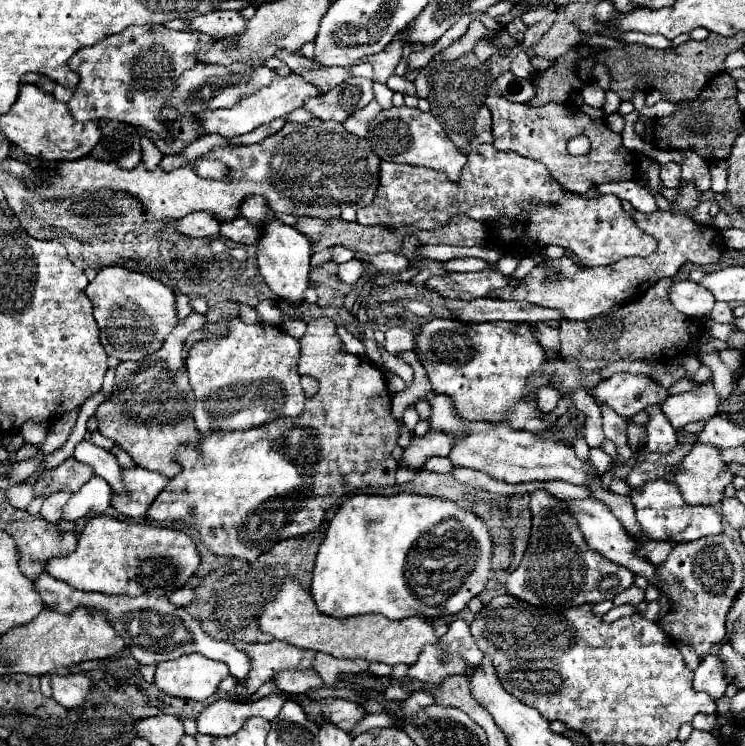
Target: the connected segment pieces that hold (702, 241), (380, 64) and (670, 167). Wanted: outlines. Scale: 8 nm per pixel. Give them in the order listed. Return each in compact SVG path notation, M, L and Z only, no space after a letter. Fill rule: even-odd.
M682 182L680 186L680 196L676 200L676 210L678 212L664 212L658 210L654 214L644 214L638 212L628 200L622 200L624 212L632 216L636 226L642 232L648 232L650 236L656 238L658 250L652 256L646 258L624 258L616 264L610 266L598 266L598 268L584 268L576 266L572 258L560 258L554 262L544 262L546 266L536 266L524 280L520 280L518 286L506 286L498 288L496 292L490 292L488 298L494 300L522 300L530 302L534 306L542 308L556 308L562 312L564 318L568 320L588 320L592 316L600 316L602 312L610 310L616 304L628 304L638 298L638 294L644 294L646 288L656 284L660 278L674 276L680 266L686 262L692 264L714 264L718 262L722 254L722 240L718 238L720 232L708 226L700 226L692 222L690 212L698 206L698 196L700 192L694 188L692 182Z
M396 36L396 40L394 40L386 50L382 50L380 54L363 58L362 61L370 62L370 64L374 66L374 78L376 78L378 82L386 84L388 76L394 74L398 62L402 60L402 52L404 52L404 44L402 44L400 36Z
M668 162L664 166L660 166L660 178L662 178L662 184L666 188L676 188L680 184L680 164L676 162Z

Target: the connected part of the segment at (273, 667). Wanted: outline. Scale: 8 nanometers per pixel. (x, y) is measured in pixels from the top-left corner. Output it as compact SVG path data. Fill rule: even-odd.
M272 640L266 644L246 644L246 642L232 642L232 644L250 658L250 672L246 680L248 684L244 686L244 682L238 682L232 694L234 698L238 698L238 702L246 702L246 692L248 696L252 696L276 672L312 668L316 656L316 652L312 650L300 650L282 640Z

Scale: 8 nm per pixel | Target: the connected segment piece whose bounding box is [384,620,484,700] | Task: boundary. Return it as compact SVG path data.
M454 620L454 622L450 624L450 630L446 632L446 636L440 638L438 644L424 648L424 652L420 654L418 662L408 668L406 678L402 678L402 680L398 680L398 682L390 682L390 684L386 686L384 696L386 696L388 700L406 700L414 690L412 690L412 688L404 688L404 686L406 686L406 684L412 684L412 680L420 680L420 682L424 682L424 684L440 684L444 678L454 676L454 674L464 674L464 676L468 676L468 674L474 672L476 666L480 666L482 658L484 658L484 654L482 654L480 648L476 646L476 640L472 638L468 624L466 624L464 620Z

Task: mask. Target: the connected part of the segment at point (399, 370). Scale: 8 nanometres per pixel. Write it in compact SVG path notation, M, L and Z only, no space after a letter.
M380 348L380 354L382 354L382 360L384 360L382 364L384 364L392 374L400 376L400 378L410 386L410 384L412 384L412 368L410 368L402 358L388 354L384 348Z

